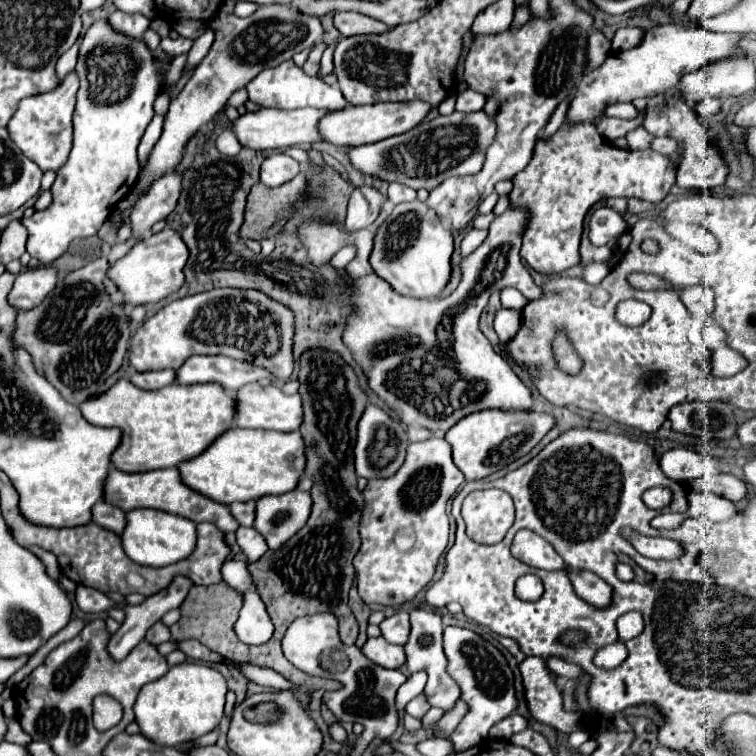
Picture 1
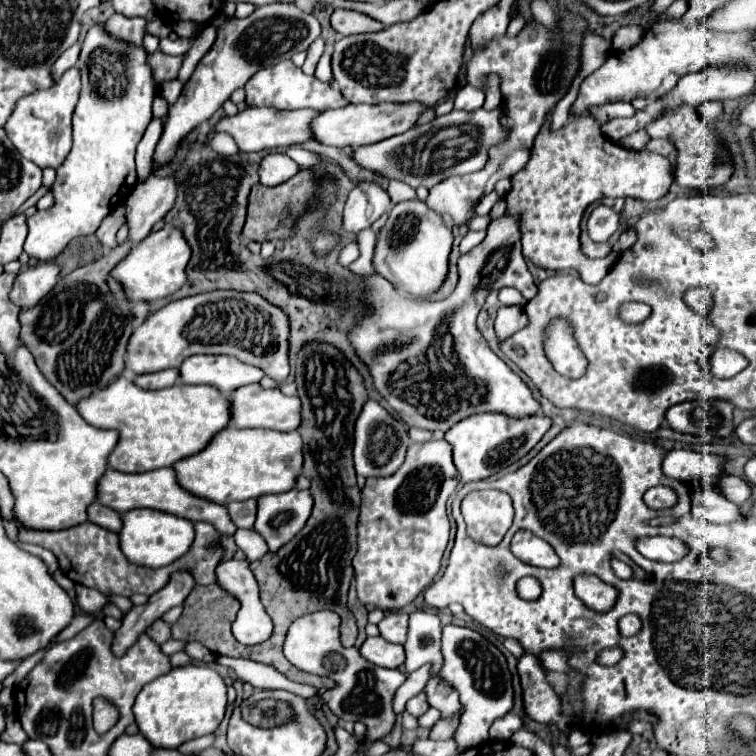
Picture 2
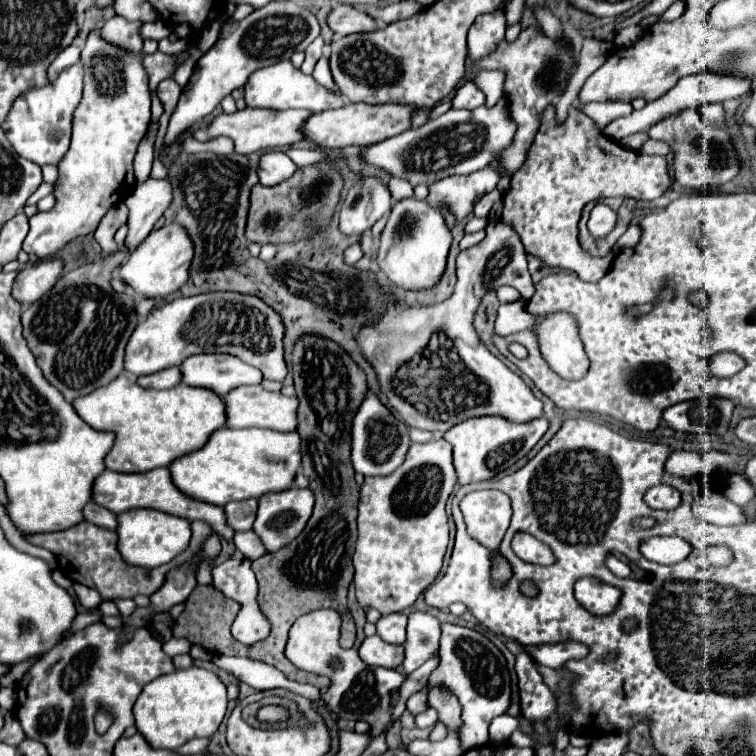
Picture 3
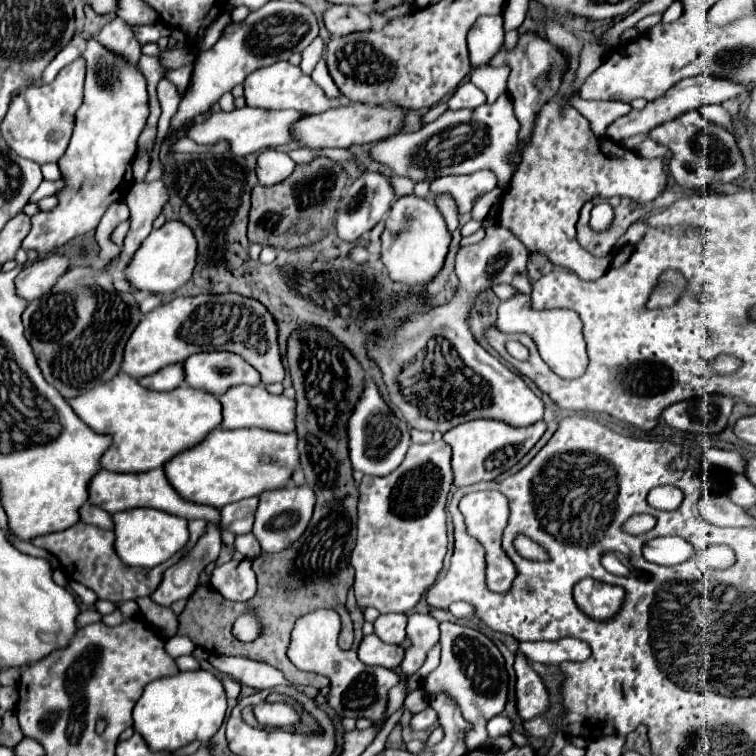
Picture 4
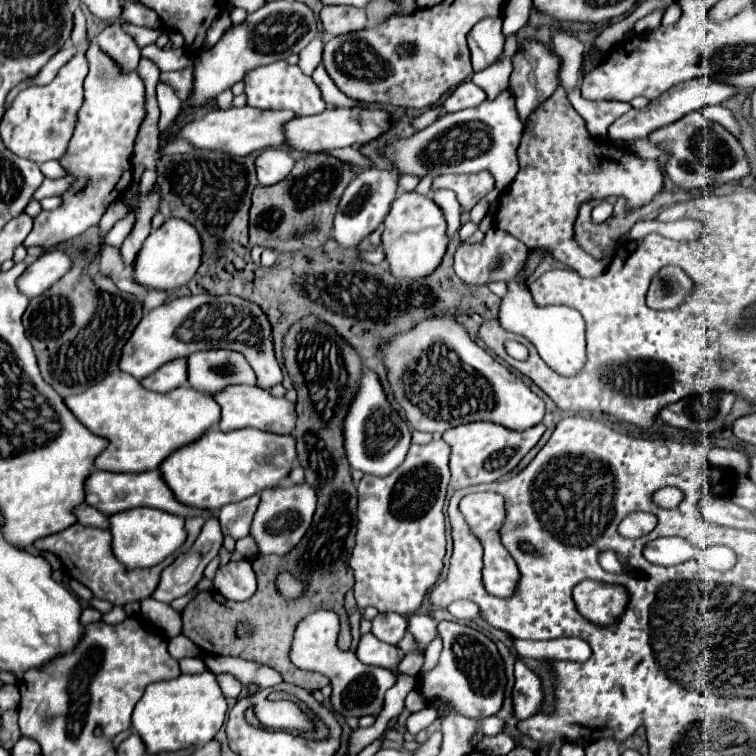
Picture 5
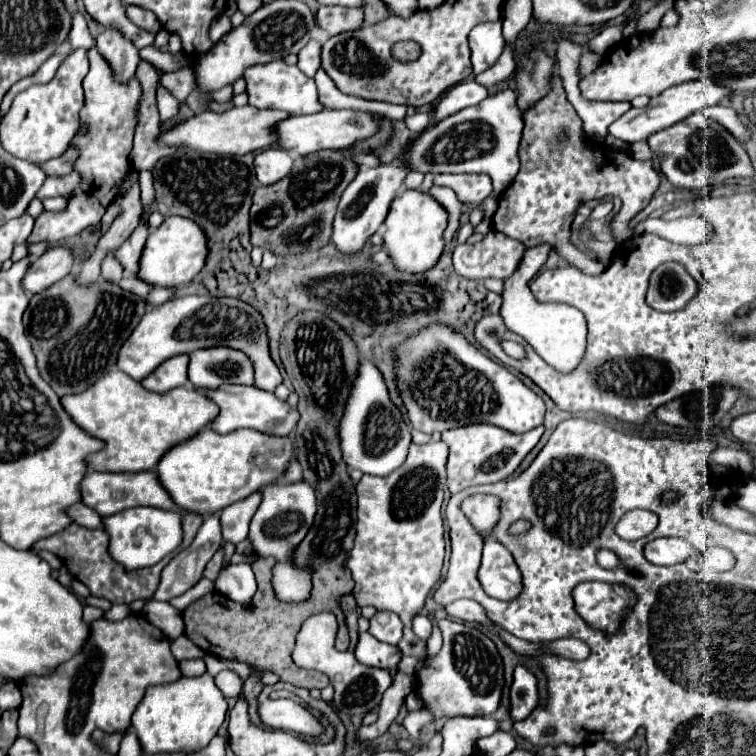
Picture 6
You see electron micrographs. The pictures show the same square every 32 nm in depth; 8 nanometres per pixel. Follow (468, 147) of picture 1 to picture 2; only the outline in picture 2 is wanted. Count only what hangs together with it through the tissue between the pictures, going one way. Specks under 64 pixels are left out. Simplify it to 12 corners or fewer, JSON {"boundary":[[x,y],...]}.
{"boundary":[[500,106],[452,110],[360,146],[354,160],[412,188],[482,170]]}

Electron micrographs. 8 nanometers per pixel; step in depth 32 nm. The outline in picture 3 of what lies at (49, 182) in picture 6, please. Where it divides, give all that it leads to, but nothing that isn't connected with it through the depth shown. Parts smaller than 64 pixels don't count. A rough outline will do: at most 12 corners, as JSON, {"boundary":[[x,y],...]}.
{"boundary":[[43,182],[26,205],[35,205],[54,191],[54,184]]}

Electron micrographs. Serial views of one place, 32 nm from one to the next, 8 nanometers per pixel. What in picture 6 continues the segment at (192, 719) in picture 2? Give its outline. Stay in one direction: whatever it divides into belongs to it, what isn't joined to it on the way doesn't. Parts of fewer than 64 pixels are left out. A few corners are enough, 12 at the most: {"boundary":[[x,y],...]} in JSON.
{"boundary":[[214,678],[150,686],[132,714],[146,754],[206,748],[228,704]]}

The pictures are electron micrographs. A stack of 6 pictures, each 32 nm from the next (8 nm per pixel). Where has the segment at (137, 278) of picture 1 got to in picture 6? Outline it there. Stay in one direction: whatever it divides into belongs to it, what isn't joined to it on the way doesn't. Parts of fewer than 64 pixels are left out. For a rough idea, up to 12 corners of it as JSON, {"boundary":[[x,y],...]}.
{"boundary":[[168,216],[148,236],[138,278],[178,288],[208,260],[194,220]]}

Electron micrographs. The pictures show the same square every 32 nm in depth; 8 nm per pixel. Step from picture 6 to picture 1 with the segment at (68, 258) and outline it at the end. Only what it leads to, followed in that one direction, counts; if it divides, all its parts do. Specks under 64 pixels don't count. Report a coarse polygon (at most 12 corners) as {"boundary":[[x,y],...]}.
{"boundary":[[40,264],[16,276],[8,302],[36,308],[56,286],[58,270]]}

